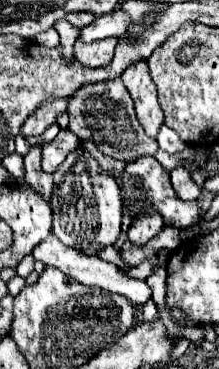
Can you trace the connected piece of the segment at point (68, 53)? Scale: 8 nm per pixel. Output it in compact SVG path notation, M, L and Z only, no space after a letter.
M66 19L58 21L56 23L56 31L60 33L60 49L62 49L62 61L66 61L68 65L74 63L74 53L72 53L72 47L74 47L74 41L78 37L78 29L72 27Z

